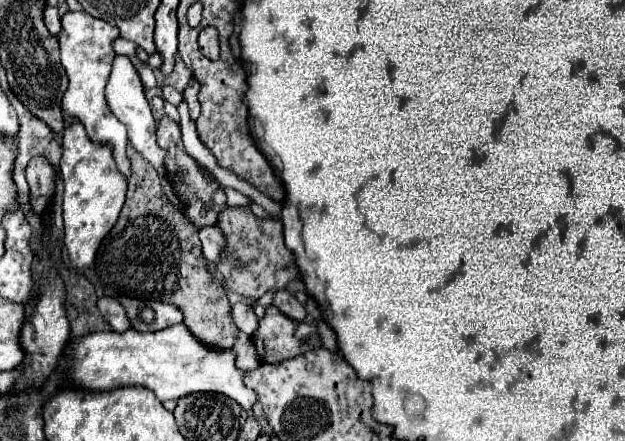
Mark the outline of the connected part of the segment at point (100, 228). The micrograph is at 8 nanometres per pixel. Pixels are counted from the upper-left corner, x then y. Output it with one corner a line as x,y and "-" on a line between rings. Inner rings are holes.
73,123
63,135
63,157
59,165
63,177
63,221
65,221
65,247
69,251
71,265
83,273
93,267
101,241
117,223
125,201
127,181
121,177
113,163
109,147
97,147
89,141
85,127

